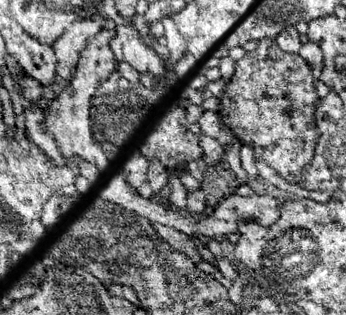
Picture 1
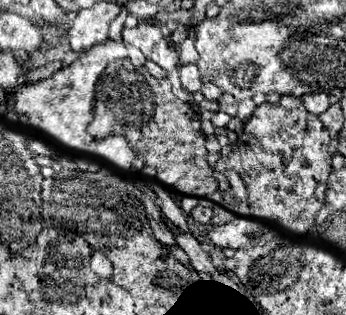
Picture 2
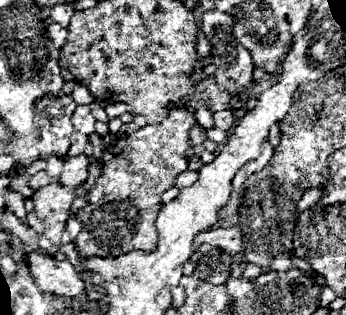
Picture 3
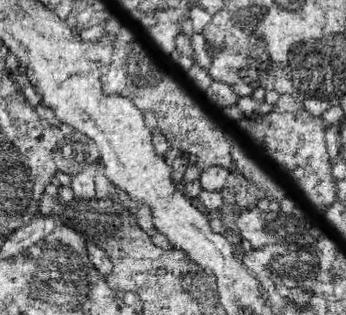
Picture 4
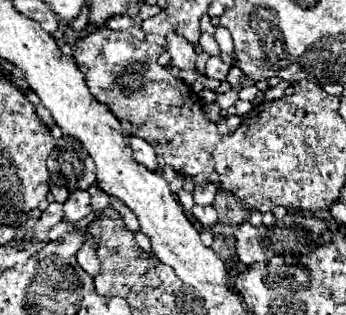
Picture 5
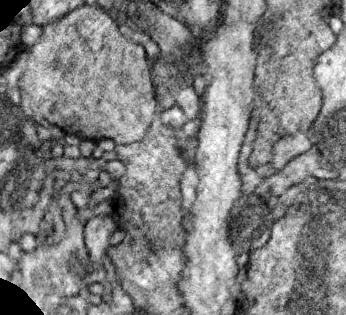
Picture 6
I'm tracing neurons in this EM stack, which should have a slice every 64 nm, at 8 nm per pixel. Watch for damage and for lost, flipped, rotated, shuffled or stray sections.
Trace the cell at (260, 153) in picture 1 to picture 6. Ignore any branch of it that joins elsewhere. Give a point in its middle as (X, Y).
(80, 72)

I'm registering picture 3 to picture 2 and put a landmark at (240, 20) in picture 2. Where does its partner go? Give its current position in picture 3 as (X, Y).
(4, 132)

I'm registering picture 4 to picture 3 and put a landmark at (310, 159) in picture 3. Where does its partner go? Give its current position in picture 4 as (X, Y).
(142, 276)

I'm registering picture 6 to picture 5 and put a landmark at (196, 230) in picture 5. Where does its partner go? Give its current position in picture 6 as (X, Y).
(206, 97)

